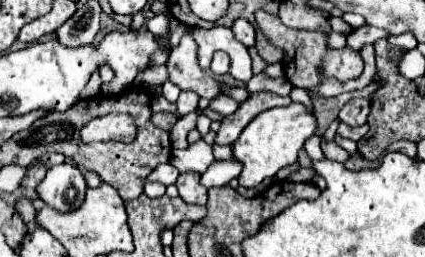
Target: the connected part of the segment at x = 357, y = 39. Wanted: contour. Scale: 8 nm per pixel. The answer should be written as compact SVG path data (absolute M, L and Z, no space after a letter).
M365 25L354 31L352 35L348 35L348 41L346 45L352 47L352 49L360 49L362 45L370 44L373 45L379 39L385 38L388 33L380 28Z

